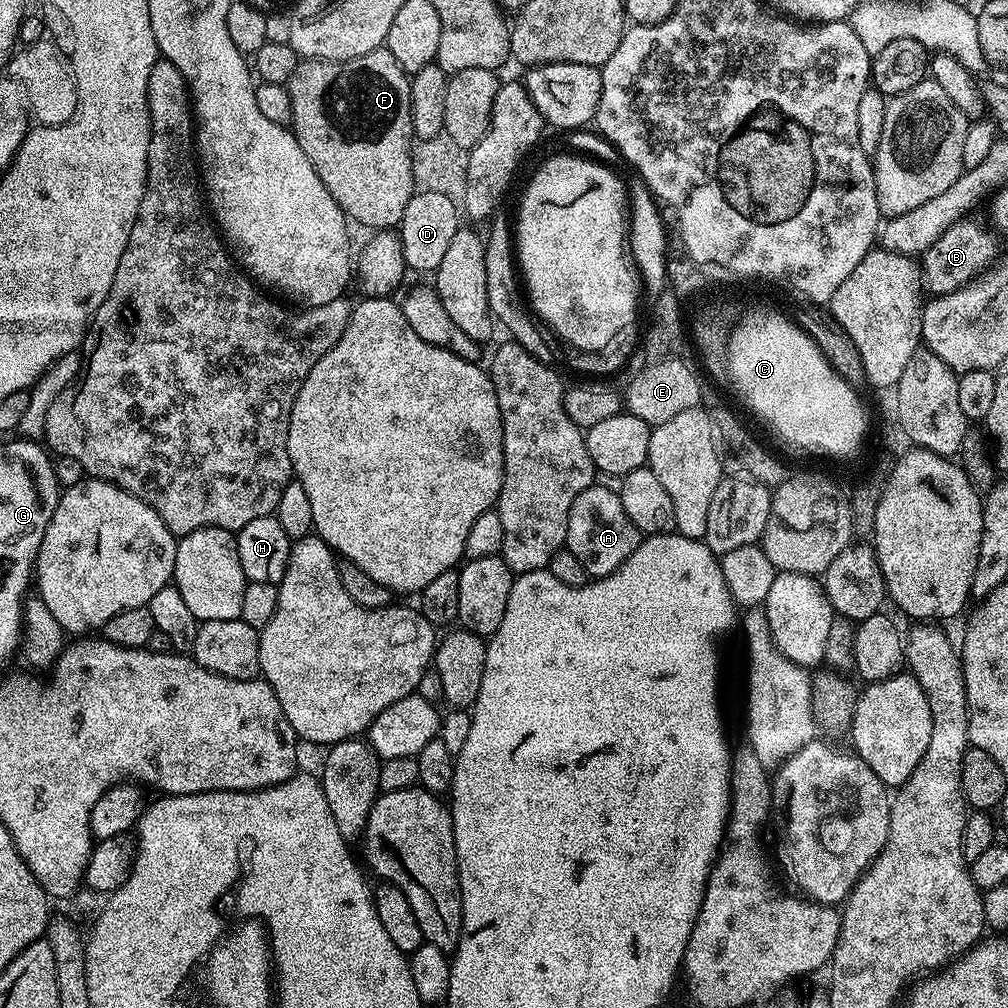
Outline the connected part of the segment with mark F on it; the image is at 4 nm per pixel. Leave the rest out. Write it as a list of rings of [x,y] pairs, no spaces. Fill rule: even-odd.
[[[387,46],[349,60],[301,59],[286,85],[292,107],[290,131],[298,146],[302,146],[302,154],[310,158],[310,166],[314,166],[318,178],[322,178],[322,186],[330,190],[330,198],[338,202],[345,217],[352,222],[357,220],[368,228],[376,228],[372,230],[395,229],[414,195],[411,85],[409,73],[398,66],[398,61]]]

